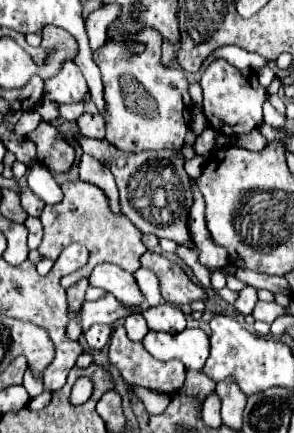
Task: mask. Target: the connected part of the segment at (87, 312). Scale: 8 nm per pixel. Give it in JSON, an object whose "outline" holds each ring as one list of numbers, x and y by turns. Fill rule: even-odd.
{"outline":[[106,294,96,302,84,302,82,324,84,324,84,330,88,330,92,324,108,324,110,326,116,320,122,320,128,314,138,312,138,310,142,310,142,306,140,308,130,308,130,306,120,304,112,294]]}

